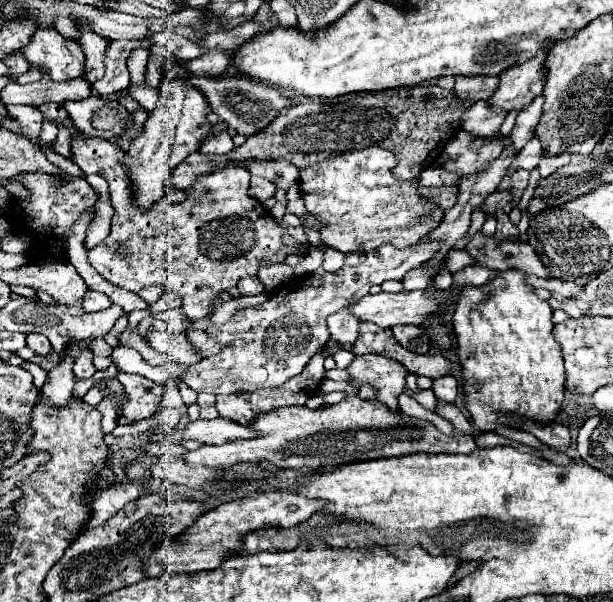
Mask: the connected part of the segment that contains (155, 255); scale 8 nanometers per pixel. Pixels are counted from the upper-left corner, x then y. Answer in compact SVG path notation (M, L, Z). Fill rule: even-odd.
M46 102L36 106L44 120L64 126L72 138L72 162L82 168L84 174L102 174L110 184L110 202L114 206L110 236L88 252L90 264L106 280L130 290L140 292L146 286L160 284L174 288L182 298L182 312L188 318L204 318L210 314L208 300L220 292L236 286L240 278L256 276L258 260L282 262L288 254L298 252L282 244L282 236L290 234L306 252L308 238L302 226L282 228L272 216L264 216L264 206L248 194L250 174L246 168L220 168L210 174L202 174L192 188L186 190L186 200L176 204L154 202L150 208L134 206L134 184L130 182L130 170L122 164L124 150L106 138L84 136L74 128L66 110L60 104ZM122 244L122 250L116 246ZM126 252L126 258L120 256Z

